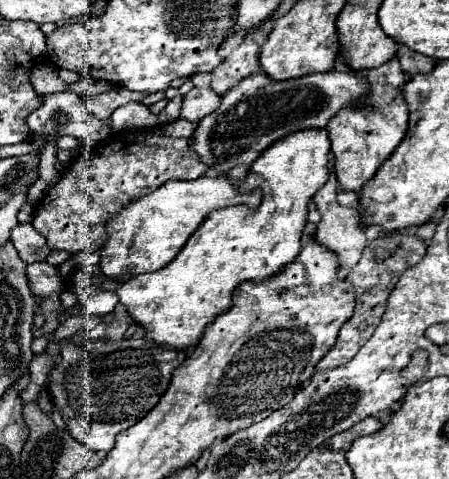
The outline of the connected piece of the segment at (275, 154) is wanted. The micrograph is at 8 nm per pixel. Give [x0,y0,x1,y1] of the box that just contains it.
[102,130,330,350]

